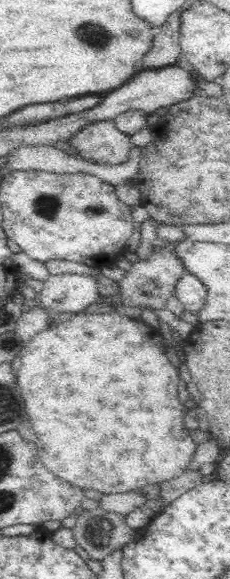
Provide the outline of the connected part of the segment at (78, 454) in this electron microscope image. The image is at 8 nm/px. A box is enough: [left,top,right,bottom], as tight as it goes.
[16,312,196,494]

